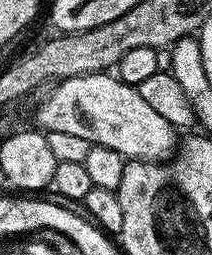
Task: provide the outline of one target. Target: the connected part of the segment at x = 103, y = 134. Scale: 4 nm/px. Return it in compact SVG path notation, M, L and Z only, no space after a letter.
M110 71L98 72L97 74L85 74L77 78L58 81L50 89L51 97L39 104L35 112L35 120L44 133L56 132L57 134L73 134L73 138L88 140L91 145L100 144L109 150L117 150L127 160L153 160L162 162L168 159L177 148L177 130L161 114L156 114L141 98L138 87L127 84L119 79L118 75Z

